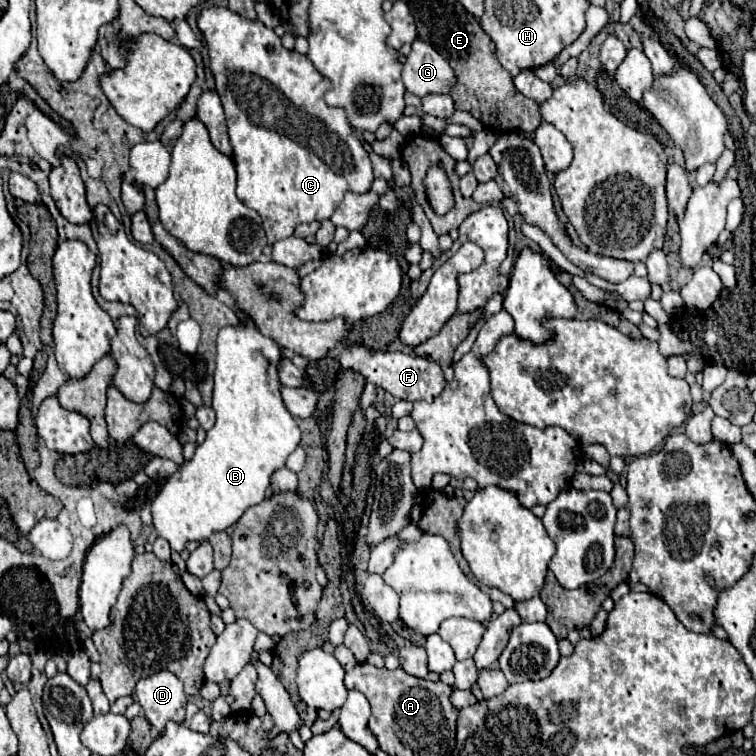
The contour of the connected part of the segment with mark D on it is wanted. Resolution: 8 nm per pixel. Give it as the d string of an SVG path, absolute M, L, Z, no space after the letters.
M164 669L136 683L136 699L142 705L146 719L160 733L168 721L182 723L186 713L186 693L180 679Z

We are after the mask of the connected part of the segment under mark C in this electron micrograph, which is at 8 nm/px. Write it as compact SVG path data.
M206 7L202 9L202 13L196 17L196 27L198 31L202 33L202 39L208 47L208 59L210 59L210 71L214 75L214 81L216 81L216 91L222 99L222 105L224 105L224 113L226 113L226 123L228 123L228 135L230 135L230 143L232 143L232 149L234 149L234 163L236 163L236 171L238 171L238 199L248 205L250 209L256 209L258 215L262 217L262 225L264 225L264 231L266 231L266 237L268 237L268 245L280 241L280 239L286 239L294 233L294 227L300 225L300 223L312 223L312 221L322 221L322 219L328 219L334 209L338 207L340 199L344 197L346 191L354 191L354 193L364 193L370 189L372 181L374 181L374 175L372 175L372 165L370 165L370 157L366 153L366 149L362 147L360 139L356 137L352 125L348 123L348 117L346 117L346 111L342 107L330 107L326 101L324 101L324 93L328 91L330 87L330 79L324 77L320 71L316 71L316 67L312 65L312 61L306 57L306 55L300 55L296 51L290 51L282 45L280 37L274 33L274 29L268 29L260 19L252 21L228 7Z

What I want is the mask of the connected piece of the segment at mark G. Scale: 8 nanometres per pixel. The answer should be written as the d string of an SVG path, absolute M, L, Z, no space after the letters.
M416 39L410 55L406 57L402 81L410 93L422 99L430 93L448 95L456 85L456 73L432 45Z

